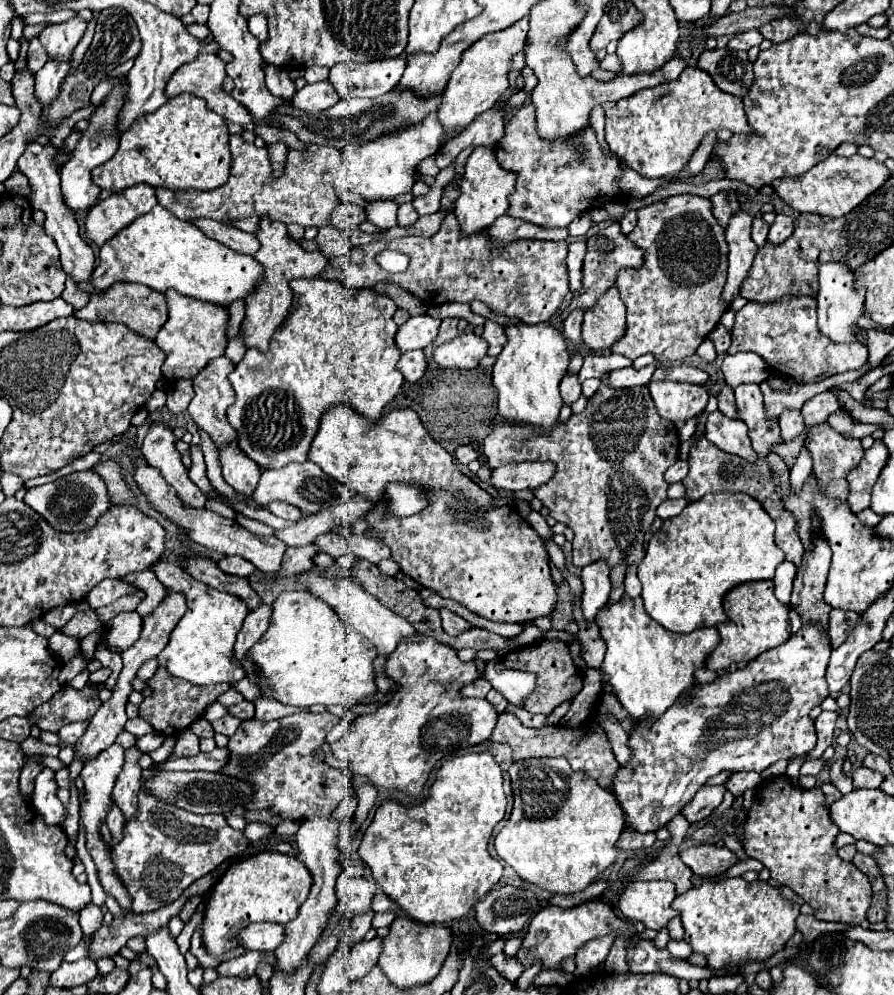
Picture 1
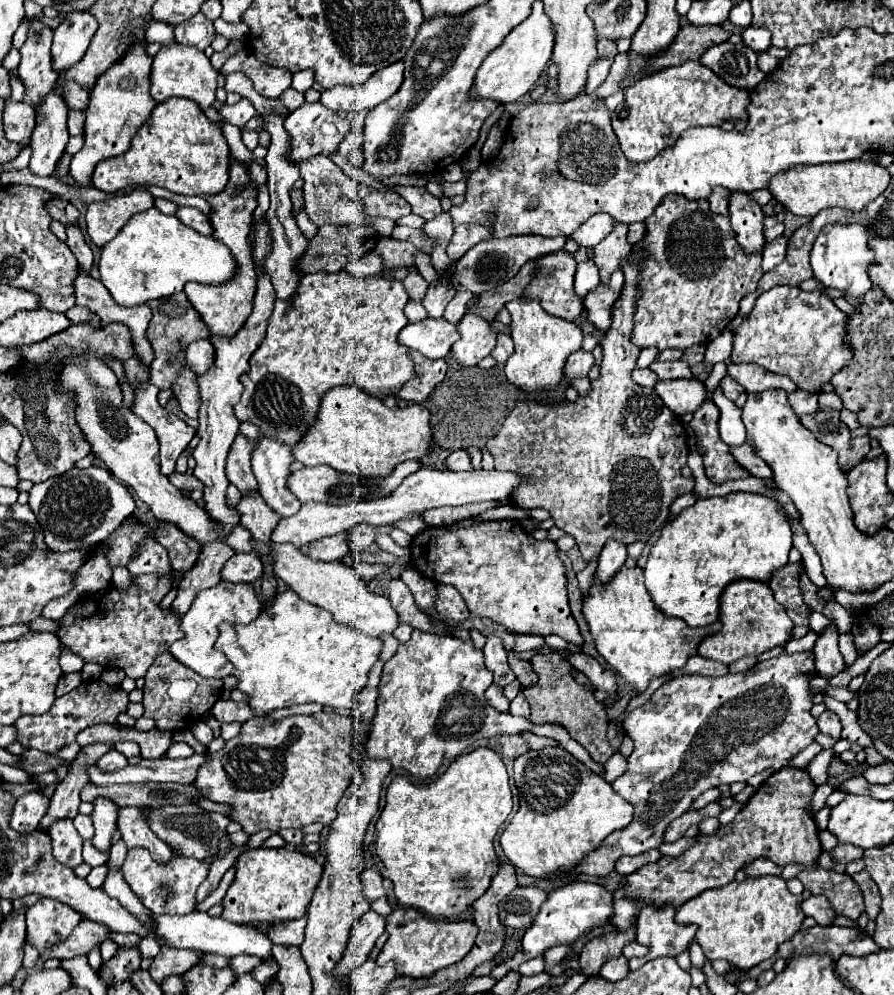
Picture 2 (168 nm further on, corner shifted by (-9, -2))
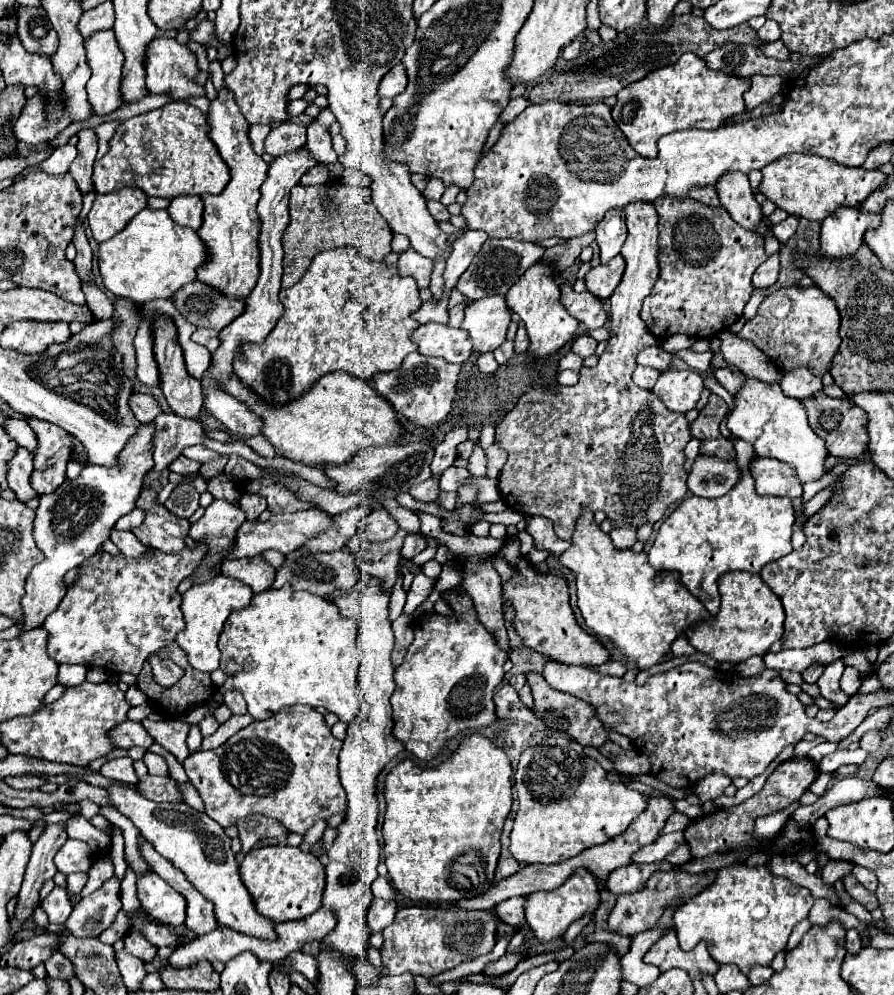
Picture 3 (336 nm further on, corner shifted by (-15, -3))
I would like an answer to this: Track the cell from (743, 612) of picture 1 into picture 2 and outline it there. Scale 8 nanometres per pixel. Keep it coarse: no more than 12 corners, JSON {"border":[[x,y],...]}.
{"border":[[738,580],[720,598],[722,630],[698,654],[732,664],[792,640],[766,582]]}

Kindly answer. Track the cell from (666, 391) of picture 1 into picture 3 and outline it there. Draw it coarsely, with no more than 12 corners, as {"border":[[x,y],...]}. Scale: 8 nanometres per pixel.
{"border":[[692,369],[660,373],[654,393],[678,413],[694,409],[704,385]]}

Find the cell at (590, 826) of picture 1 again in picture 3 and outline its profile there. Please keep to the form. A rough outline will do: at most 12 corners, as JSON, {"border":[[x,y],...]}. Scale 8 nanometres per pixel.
{"border":[[568,737],[522,751],[510,853],[562,863],[646,797]]}

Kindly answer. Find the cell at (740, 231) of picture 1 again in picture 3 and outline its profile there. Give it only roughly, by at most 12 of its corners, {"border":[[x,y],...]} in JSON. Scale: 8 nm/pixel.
{"border":[[724,173],[714,187],[738,225],[760,223],[760,203],[744,173]]}

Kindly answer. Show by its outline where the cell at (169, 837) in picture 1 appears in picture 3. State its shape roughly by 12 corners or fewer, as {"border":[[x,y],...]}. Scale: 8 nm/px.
{"border":[[156,873],[138,899],[158,921],[182,925],[186,899]]}

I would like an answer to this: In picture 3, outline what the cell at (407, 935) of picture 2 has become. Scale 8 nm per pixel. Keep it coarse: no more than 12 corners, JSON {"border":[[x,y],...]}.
{"border":[[406,907],[382,933],[390,975],[436,977],[496,945],[496,915]]}

